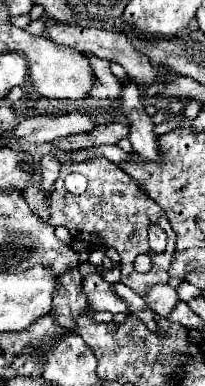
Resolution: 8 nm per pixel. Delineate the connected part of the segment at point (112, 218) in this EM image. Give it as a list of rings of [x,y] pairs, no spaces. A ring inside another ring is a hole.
[[[58,153],[56,157],[60,161],[60,177],[56,181],[56,191],[46,199],[38,193],[38,183],[32,183],[30,189],[24,189],[22,195],[26,199],[26,203],[32,207],[32,211],[36,211],[36,215],[40,215],[46,223],[58,227],[66,227],[72,235],[72,239],[88,243],[92,247],[114,247],[122,256],[122,270],[120,281],[134,289],[138,295],[146,295],[150,285],[156,283],[168,283],[168,267],[170,267],[170,259],[174,253],[174,245],[176,245],[176,233],[172,231],[168,217],[164,215],[164,211],[160,209],[160,205],[156,205],[152,199],[148,199],[144,193],[140,193],[136,189],[136,183],[132,183],[132,179],[128,179],[126,173],[122,173],[122,169],[108,161],[108,159],[94,159],[94,161],[86,161],[86,163],[70,163],[68,161],[68,153]],[[72,171],[84,173],[88,179],[88,187],[84,195],[72,195],[66,191],[64,187],[64,177]],[[150,223],[158,223],[166,235],[168,235],[168,251],[164,253],[154,253],[154,267],[150,273],[140,275],[134,271],[134,257],[138,253],[150,253],[148,251],[148,225]]]

